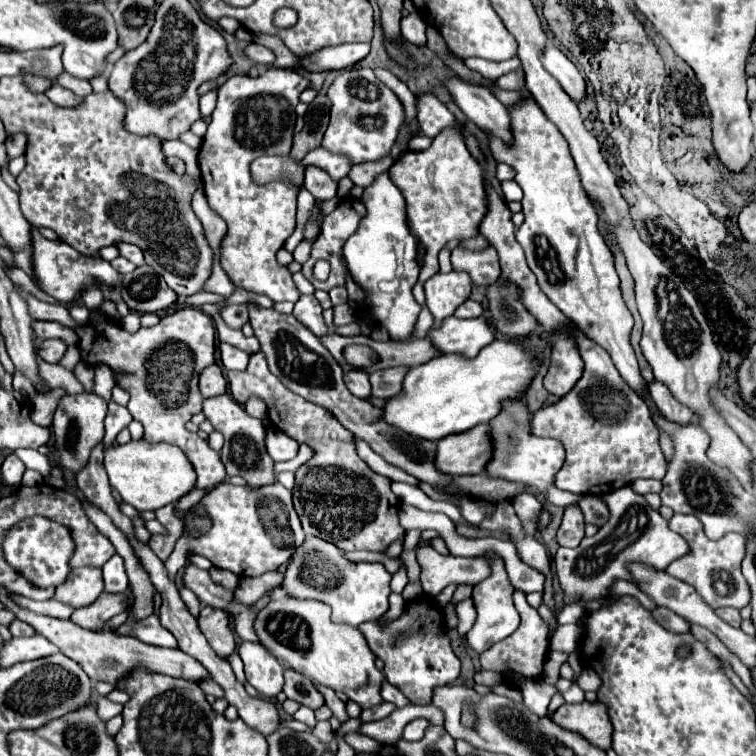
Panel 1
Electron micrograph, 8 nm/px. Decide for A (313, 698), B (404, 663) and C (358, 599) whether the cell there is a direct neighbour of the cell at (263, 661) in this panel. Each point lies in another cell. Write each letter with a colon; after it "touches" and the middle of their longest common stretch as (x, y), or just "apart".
A: touches (284, 679)
B: apart
C: apart

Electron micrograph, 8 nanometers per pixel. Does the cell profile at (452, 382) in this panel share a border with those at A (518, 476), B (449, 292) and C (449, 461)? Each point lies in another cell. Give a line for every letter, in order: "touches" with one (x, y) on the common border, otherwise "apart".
A: touches (500, 406)
B: apart
C: touches (462, 432)

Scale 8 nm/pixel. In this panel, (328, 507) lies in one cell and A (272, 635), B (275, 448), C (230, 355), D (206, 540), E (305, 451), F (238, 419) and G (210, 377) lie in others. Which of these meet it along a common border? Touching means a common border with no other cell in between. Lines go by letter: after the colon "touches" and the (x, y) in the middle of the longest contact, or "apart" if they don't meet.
A: apart
B: touches (285, 433)
C: touches (240, 370)
D: touches (297, 513)
E: touches (310, 458)
F: touches (235, 399)
G: touches (226, 380)

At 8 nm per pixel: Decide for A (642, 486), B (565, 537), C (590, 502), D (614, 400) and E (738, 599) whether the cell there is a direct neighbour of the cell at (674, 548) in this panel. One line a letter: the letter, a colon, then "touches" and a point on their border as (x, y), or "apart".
A: touches (635, 491)
B: touches (573, 547)
C: touches (608, 509)
D: touches (615, 489)
E: touches (684, 539)

